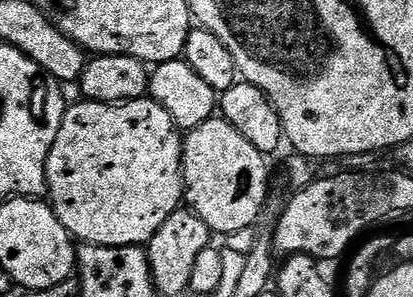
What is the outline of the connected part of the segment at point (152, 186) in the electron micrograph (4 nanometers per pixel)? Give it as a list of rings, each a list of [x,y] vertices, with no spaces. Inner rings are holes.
[[[144,98],[141,100],[125,100],[122,104],[98,104],[95,100],[87,100],[83,104],[72,103],[68,107],[65,118],[61,122],[61,130],[57,130],[57,138],[53,142],[53,150],[49,150],[47,159],[47,196],[51,208],[57,214],[61,226],[70,232],[76,241],[84,244],[100,244],[116,250],[134,248],[146,245],[148,240],[161,230],[165,218],[169,214],[180,211],[184,203],[183,194],[183,142],[180,129],[175,127],[173,118],[169,118],[169,110],[165,110],[156,100]]]

